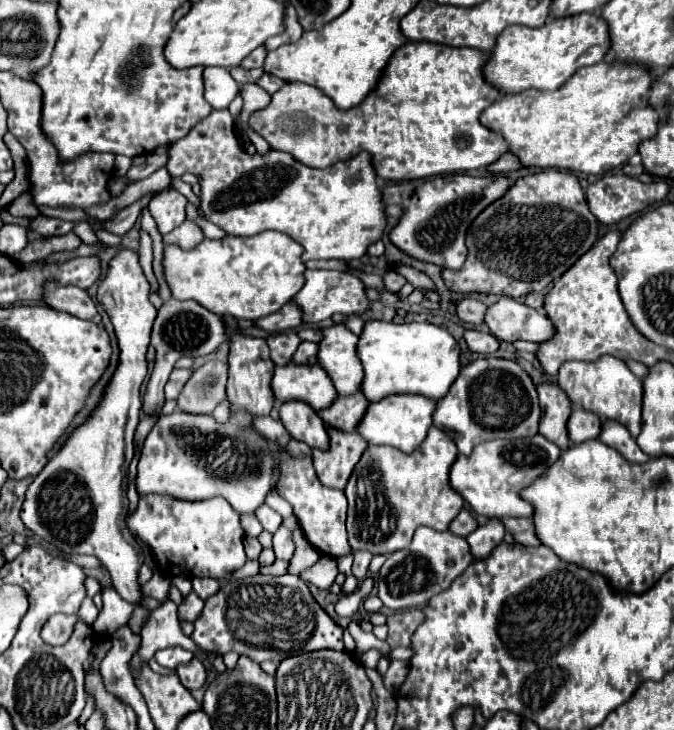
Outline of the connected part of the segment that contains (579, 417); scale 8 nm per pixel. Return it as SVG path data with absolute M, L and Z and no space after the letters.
M575 408L569 416L567 428L569 428L569 440L579 444L583 440L599 438L599 430L603 426L603 420L597 414L587 414L587 410Z

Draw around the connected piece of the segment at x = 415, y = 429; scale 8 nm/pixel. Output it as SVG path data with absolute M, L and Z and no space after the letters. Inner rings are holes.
M393 394L379 402L373 402L363 416L357 432L371 444L387 444L395 446L401 452L413 452L427 436L427 430L433 424L433 412L435 412L437 400L427 396L413 396L413 394Z

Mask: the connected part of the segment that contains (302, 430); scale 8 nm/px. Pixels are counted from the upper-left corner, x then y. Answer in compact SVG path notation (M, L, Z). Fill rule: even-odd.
M289 400L279 406L281 422L295 440L307 442L311 448L325 450L329 446L329 436L319 414L307 406L307 402Z

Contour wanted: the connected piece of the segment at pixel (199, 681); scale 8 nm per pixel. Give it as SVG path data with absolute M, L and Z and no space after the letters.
M195 656L189 664L181 664L179 668L177 668L177 676L179 676L179 680L183 682L183 686L187 688L187 690L197 690L197 688L201 688L203 684L205 684L205 680L207 680L207 672L205 672L205 666L203 666L203 662Z

